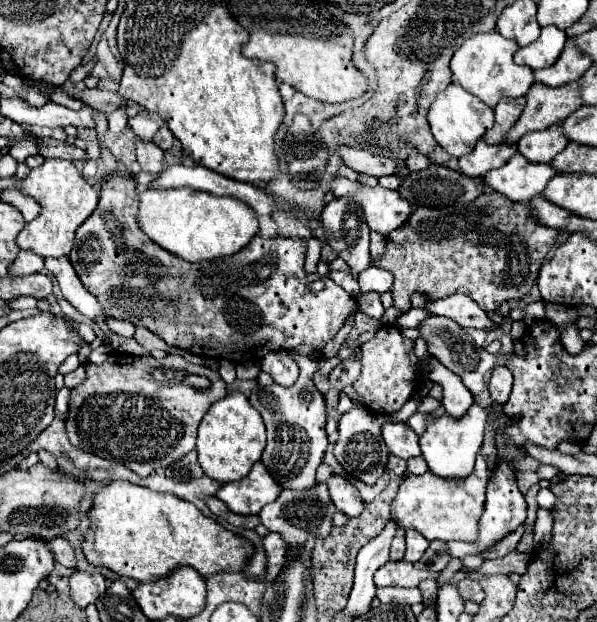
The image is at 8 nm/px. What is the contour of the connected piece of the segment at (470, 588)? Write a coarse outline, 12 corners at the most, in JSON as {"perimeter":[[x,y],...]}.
{"perimeter":[[461,580],[459,592],[465,600],[481,602],[485,592],[477,580]]}

